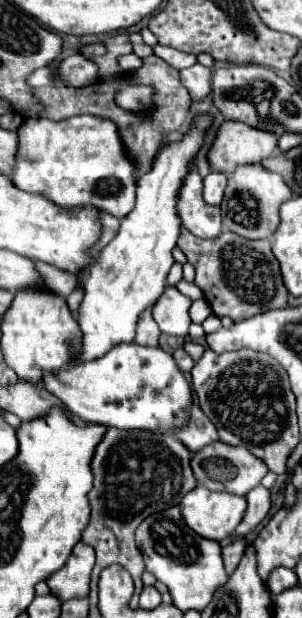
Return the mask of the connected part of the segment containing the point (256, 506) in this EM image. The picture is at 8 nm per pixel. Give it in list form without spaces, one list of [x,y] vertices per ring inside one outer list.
[[[257,486],[251,492],[247,492],[245,498],[247,498],[247,512],[245,512],[245,518],[241,520],[241,524],[235,528],[235,534],[239,538],[245,538],[247,534],[251,534],[271,508],[271,494],[263,486]]]

